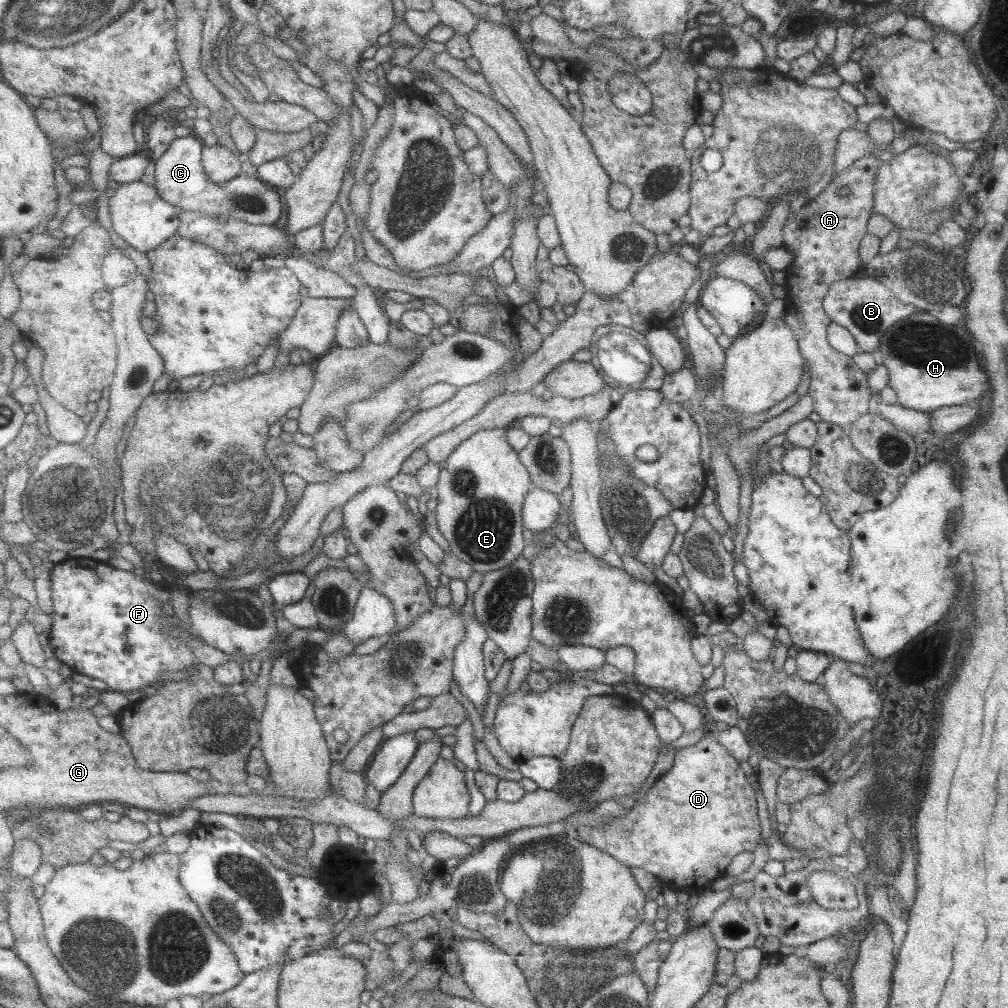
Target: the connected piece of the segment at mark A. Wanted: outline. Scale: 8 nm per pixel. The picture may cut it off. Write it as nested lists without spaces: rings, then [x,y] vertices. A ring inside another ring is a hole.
[[[872,156],[864,157],[853,162],[844,172],[832,177],[831,183],[816,197],[808,202],[796,213],[790,213],[788,222],[784,227],[784,246],[793,255],[792,263],[785,269],[787,278],[784,286],[787,288],[785,304],[787,306],[787,316],[783,319],[793,330],[799,350],[811,372],[811,381],[808,394],[814,400],[814,412],[822,421],[836,424],[849,431],[852,422],[868,414],[869,402],[872,398],[871,389],[868,386],[867,375],[856,367],[852,357],[845,356],[837,352],[827,339],[827,328],[831,323],[830,317],[823,309],[822,300],[831,289],[833,282],[846,280],[855,276],[864,269],[860,262],[859,248],[861,240],[867,235],[867,222],[873,215],[873,192],[874,181],[878,167],[882,164]],[[843,186],[850,188],[850,194],[840,195],[839,190]]]

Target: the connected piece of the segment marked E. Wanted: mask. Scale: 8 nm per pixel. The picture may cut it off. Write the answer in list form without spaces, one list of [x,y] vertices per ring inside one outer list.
[[[496,428],[474,434],[450,455],[439,482],[439,507],[436,511],[439,528],[450,542],[452,552],[483,574],[513,565],[530,544],[524,534],[525,506],[527,497],[535,488],[535,482],[531,469],[521,459],[520,451],[509,440],[509,430]]]

